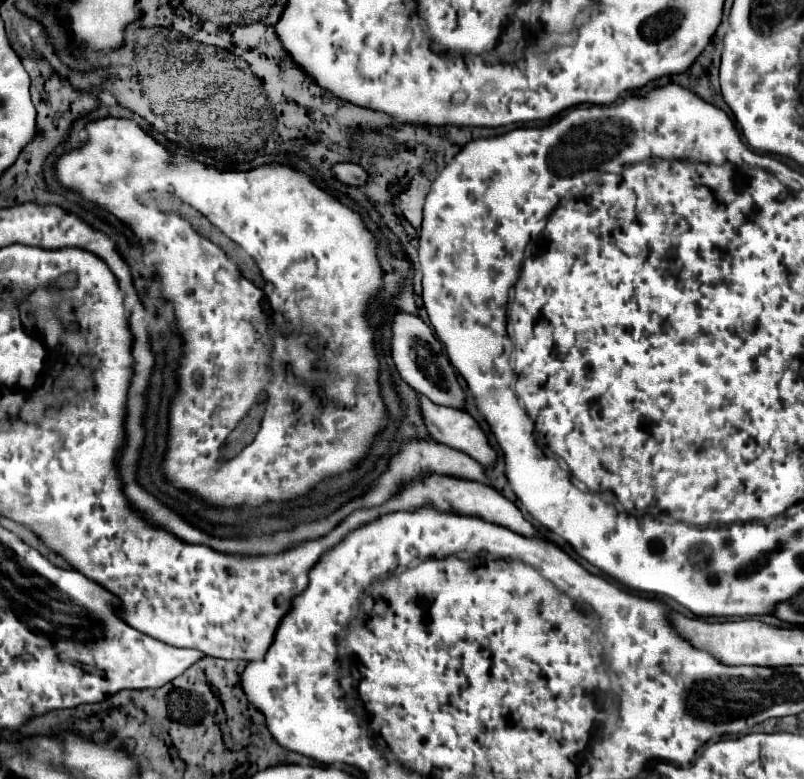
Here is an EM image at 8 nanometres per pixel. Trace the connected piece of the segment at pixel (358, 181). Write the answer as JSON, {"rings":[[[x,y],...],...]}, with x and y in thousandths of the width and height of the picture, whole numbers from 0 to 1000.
{"rings":[[[417,209],[412,220],[424,235],[432,235],[432,237],[451,237],[456,230],[456,222],[442,209]]]}

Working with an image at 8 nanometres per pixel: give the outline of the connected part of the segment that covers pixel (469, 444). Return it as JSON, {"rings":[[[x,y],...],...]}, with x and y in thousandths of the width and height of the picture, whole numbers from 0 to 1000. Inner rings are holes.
{"rings":[[[519,507],[519,512],[524,522],[524,538],[541,566],[581,582],[598,597],[616,592],[616,579],[608,574],[603,556],[586,533],[566,522],[544,520],[529,507]]]}

